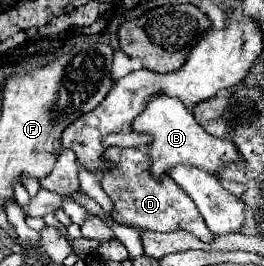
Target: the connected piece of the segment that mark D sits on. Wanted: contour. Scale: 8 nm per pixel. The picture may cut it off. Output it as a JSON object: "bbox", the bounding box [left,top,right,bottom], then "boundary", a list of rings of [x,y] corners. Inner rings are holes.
{"bbox":[102,148,214,242],"boundary":[[[110,148],[104,156],[108,162],[114,164],[112,170],[102,172],[102,188],[114,202],[112,218],[118,224],[130,224],[144,230],[156,230],[156,232],[176,232],[186,230],[200,238],[202,242],[212,242],[214,234],[208,230],[204,218],[200,216],[194,200],[172,180],[162,178],[154,180],[150,174],[152,160],[144,150],[138,148]]]}

